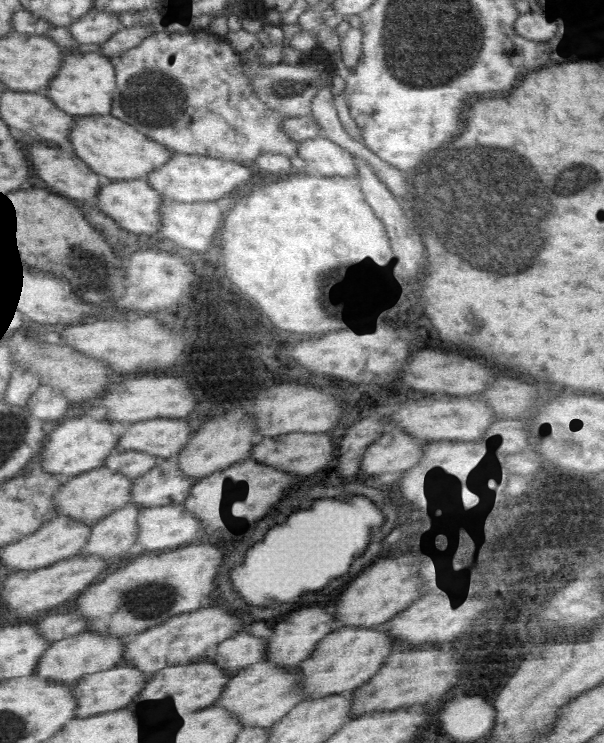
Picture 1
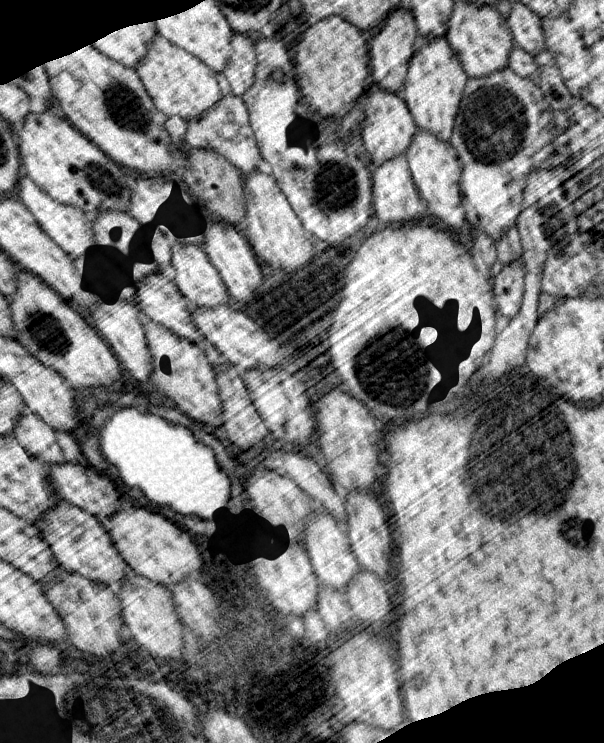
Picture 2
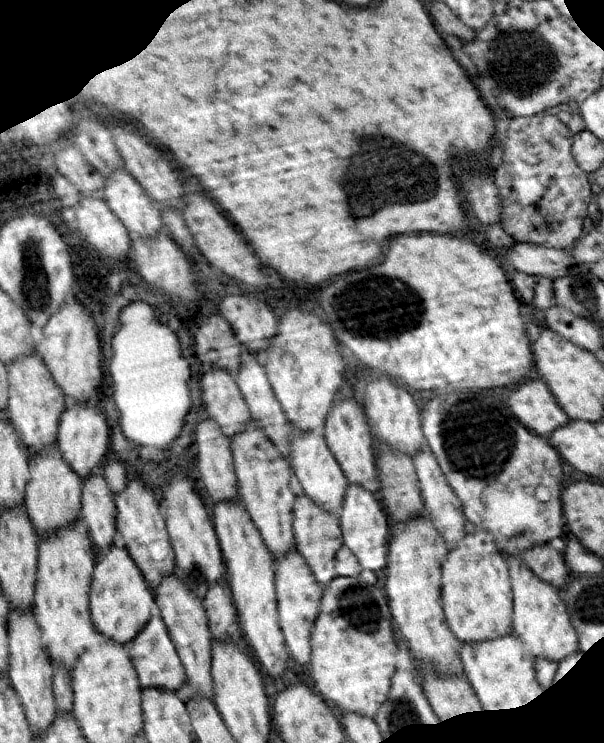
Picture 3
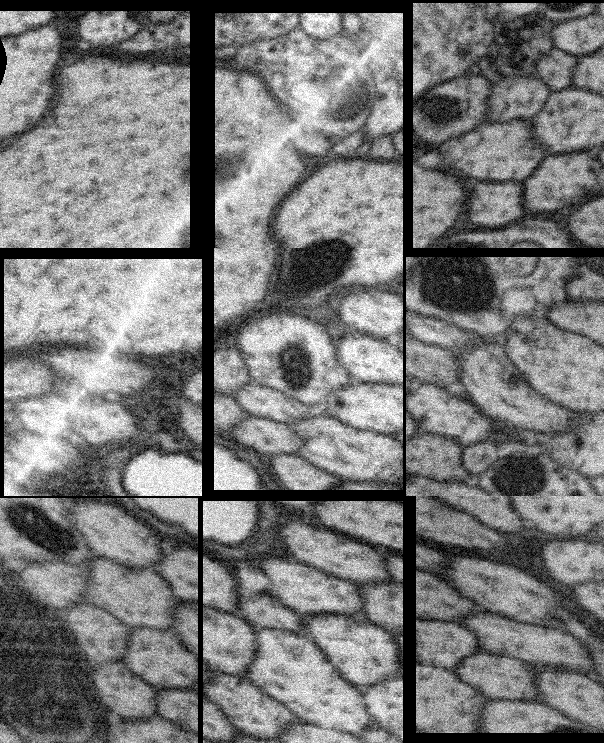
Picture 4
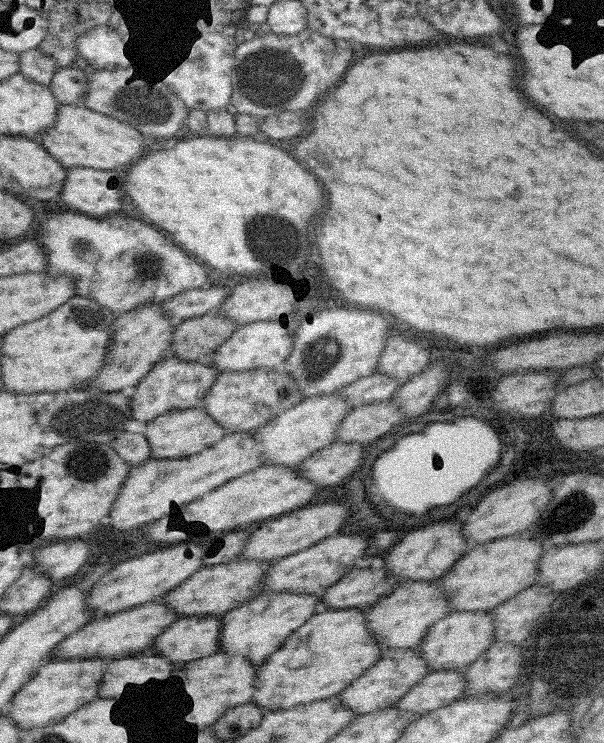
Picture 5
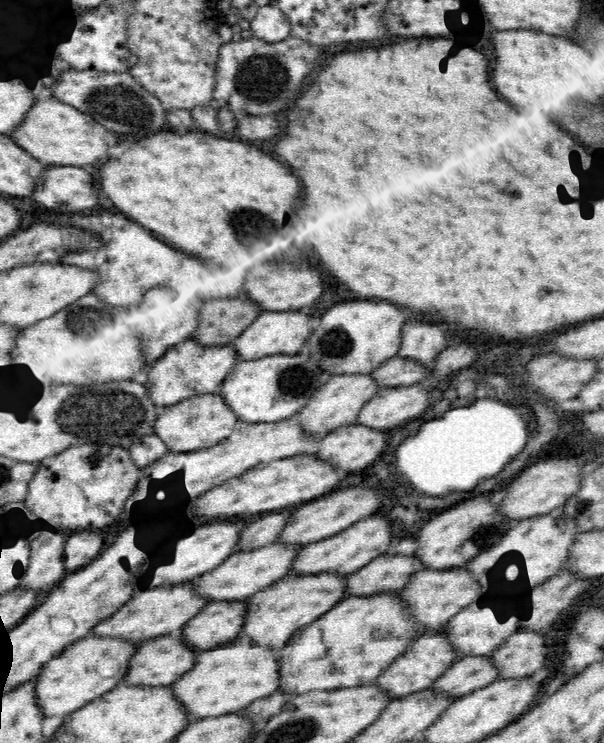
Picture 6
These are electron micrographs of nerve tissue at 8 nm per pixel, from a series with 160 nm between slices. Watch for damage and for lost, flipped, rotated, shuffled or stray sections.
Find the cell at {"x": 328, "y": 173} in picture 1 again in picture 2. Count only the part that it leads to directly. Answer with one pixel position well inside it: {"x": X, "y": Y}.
{"x": 508, "y": 292}

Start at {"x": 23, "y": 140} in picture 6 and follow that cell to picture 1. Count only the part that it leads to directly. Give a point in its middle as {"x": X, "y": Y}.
{"x": 189, "y": 179}

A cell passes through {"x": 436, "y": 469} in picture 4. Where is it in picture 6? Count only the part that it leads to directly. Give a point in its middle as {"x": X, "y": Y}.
{"x": 201, "y": 423}

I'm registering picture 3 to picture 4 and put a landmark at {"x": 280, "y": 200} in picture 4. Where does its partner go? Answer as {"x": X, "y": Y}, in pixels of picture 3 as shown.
{"x": 435, "y": 237}

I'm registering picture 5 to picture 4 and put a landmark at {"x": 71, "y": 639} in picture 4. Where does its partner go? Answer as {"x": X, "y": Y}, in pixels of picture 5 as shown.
{"x": 524, "y": 633}

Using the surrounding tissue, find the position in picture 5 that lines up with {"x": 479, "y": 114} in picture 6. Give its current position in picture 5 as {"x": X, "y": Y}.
{"x": 483, "y": 111}

